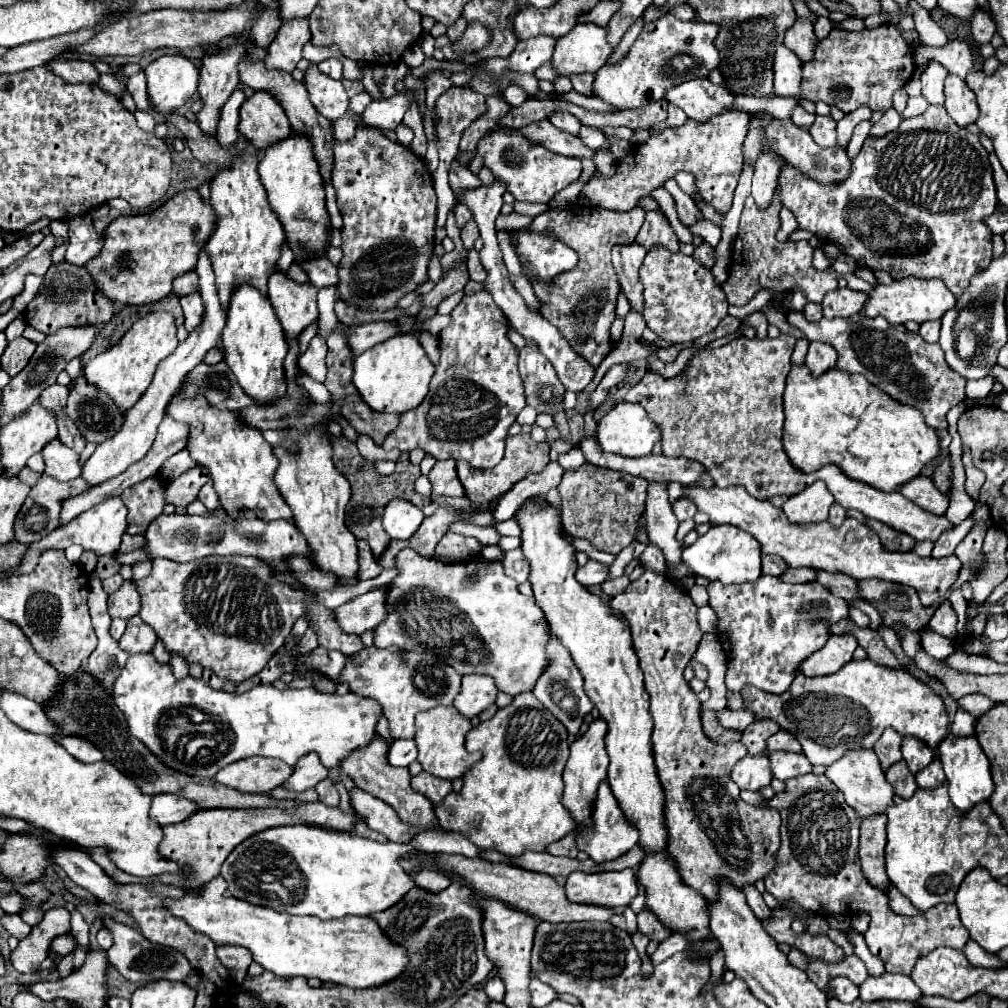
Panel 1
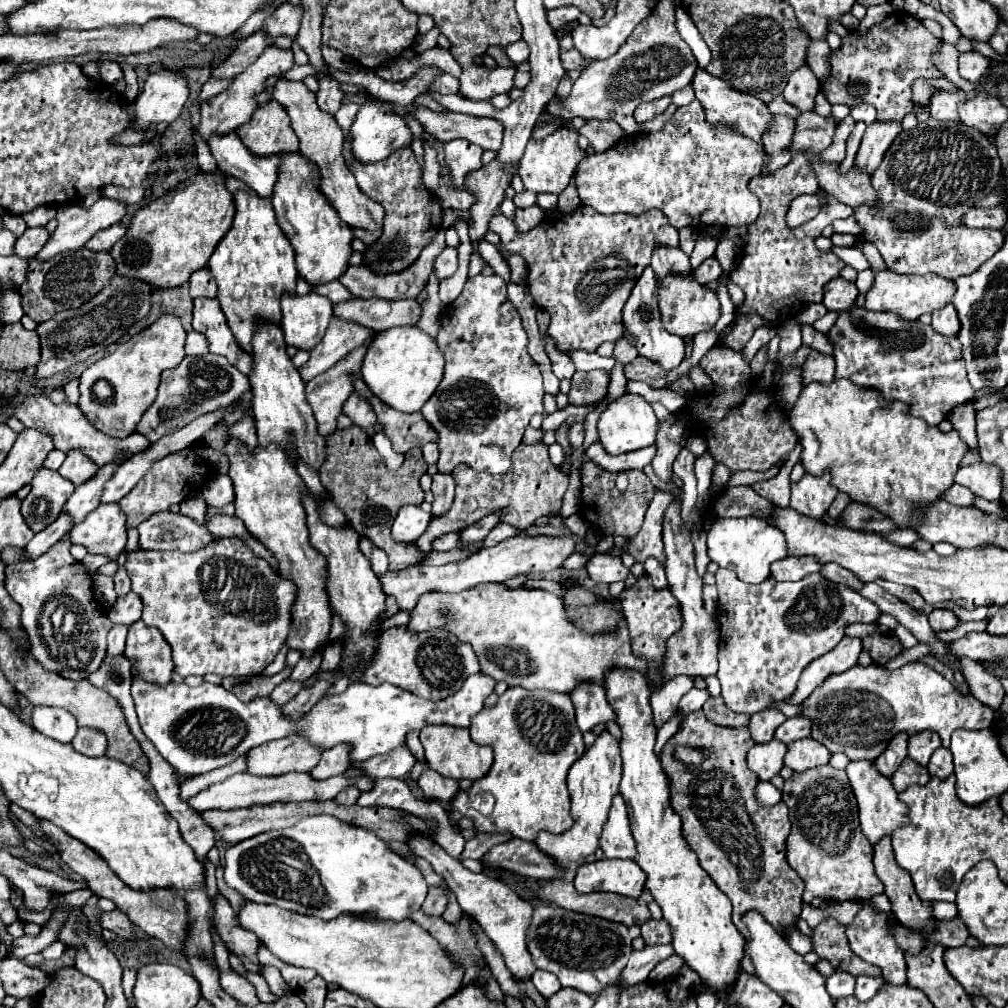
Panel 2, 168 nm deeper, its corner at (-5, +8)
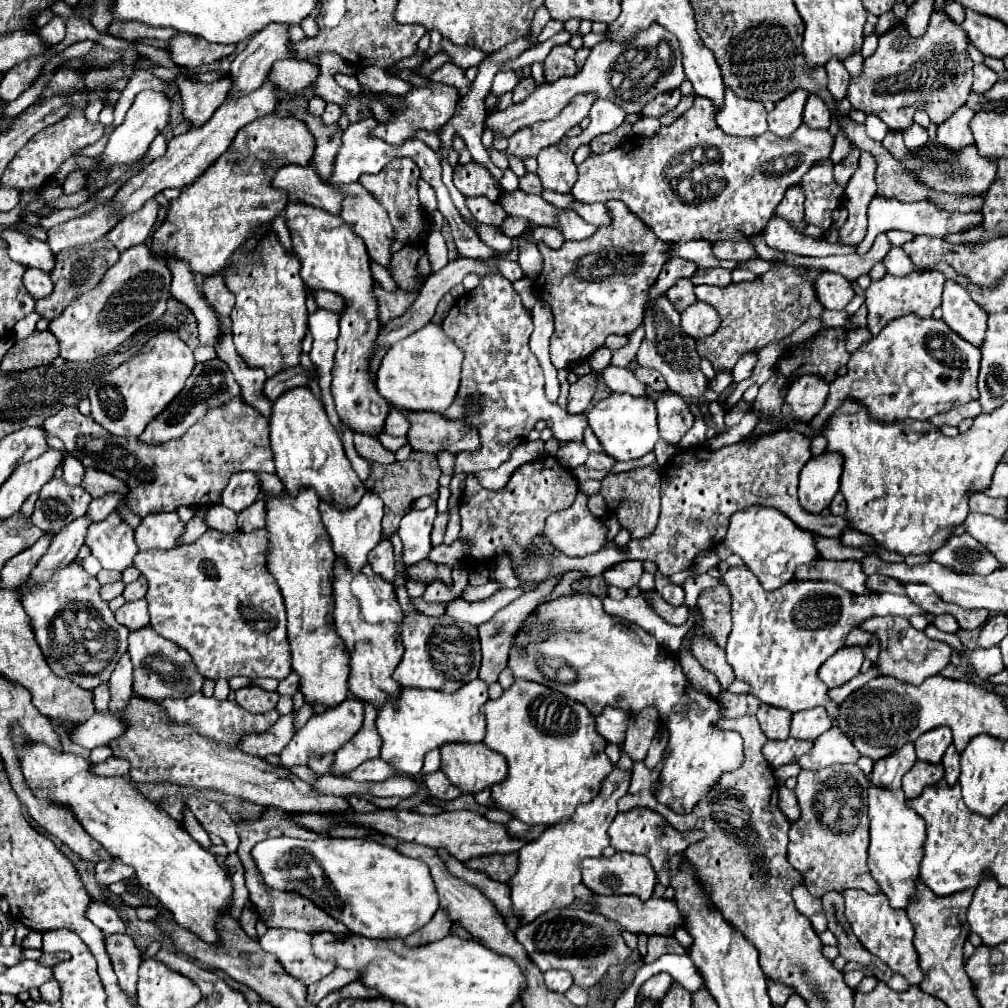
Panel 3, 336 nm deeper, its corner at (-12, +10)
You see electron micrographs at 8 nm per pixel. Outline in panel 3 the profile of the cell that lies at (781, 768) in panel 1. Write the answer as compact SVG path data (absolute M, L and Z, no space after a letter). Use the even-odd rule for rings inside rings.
M833 726L813 742L813 748L797 764L803 770L821 770L831 764L853 764L859 756L851 740Z

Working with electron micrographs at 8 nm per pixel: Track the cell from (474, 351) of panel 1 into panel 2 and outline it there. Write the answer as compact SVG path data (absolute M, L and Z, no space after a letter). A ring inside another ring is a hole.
M478 274L474 278L468 278L458 298L452 304L444 306L440 314L436 344L446 356L446 370L436 394L424 404L422 416L440 434L440 460L436 464L438 472L452 472L458 464L468 464L470 468L488 474L506 472L510 468L510 456L520 446L530 418L534 414L544 414L542 374L538 364L526 350L528 336L522 328L518 310L508 300L506 282L496 274Z

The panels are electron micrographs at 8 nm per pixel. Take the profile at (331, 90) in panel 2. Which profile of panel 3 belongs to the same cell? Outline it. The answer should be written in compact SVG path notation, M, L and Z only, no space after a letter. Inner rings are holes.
M327 104L327 108L325 108L321 118L325 120L325 124L335 124L341 114L343 114L343 108L339 104Z

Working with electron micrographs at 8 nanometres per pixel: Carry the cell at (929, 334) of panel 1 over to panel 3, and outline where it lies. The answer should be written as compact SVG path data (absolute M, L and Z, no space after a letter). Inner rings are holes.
M951 280L945 282L941 310L943 322L953 332L957 332L973 346L981 346L981 340L985 336L985 312L981 312L981 308L969 300L969 294L965 294L965 290Z

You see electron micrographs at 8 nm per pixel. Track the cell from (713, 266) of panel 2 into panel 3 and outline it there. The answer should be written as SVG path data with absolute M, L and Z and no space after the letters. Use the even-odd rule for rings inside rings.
M699 268L691 276L693 284L713 284L713 286L725 286L731 282L731 270L727 268Z

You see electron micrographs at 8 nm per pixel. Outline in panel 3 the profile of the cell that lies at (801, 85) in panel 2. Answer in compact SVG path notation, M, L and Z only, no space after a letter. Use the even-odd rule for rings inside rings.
M809 94L805 102L805 112L803 112L803 122L809 124L811 128L829 128L829 106L821 100L817 94Z

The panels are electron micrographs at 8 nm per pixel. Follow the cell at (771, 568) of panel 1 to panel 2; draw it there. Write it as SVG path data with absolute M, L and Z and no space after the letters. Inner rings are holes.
M788 556L772 564L772 576L776 580L800 580L818 570L822 570L822 564L818 564L816 558L806 558L806 556L804 558Z

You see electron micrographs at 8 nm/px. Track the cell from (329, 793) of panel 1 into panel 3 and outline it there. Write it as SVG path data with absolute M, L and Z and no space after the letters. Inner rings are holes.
M351 796L351 798L347 798L347 802L349 802L349 806L353 808L353 810L357 810L357 812L373 812L373 810L377 810L377 806L373 806L367 798L357 798L357 796Z

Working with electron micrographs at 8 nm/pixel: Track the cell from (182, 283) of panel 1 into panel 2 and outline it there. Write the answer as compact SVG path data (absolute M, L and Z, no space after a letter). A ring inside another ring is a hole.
M202 268L190 276L190 296L192 298L216 298L214 278L208 268Z

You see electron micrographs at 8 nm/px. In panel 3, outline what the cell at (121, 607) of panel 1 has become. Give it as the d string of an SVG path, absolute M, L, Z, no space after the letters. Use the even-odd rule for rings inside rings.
M135 600L135 602L125 602L117 612L115 618L119 624L127 626L129 630L137 630L149 624L149 612L147 612L147 600Z

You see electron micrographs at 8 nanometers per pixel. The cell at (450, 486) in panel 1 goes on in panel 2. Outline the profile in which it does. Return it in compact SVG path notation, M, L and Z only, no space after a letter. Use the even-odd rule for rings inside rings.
M438 472L432 476L432 494L434 494L432 518L442 516L446 510L450 510L450 506L454 502L454 488L456 488L456 482L454 482L452 474Z

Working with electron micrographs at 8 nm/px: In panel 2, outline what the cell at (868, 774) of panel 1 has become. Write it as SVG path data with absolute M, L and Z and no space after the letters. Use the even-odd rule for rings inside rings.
M860 760L860 762L850 762L846 768L846 774L850 778L850 786L856 794L858 808L860 808L860 824L862 824L862 834L874 844L880 842L884 836L892 836L894 830L906 826L908 822L908 810L904 802L900 802L898 792L892 786L890 778L882 778L882 774L874 768L872 762Z

